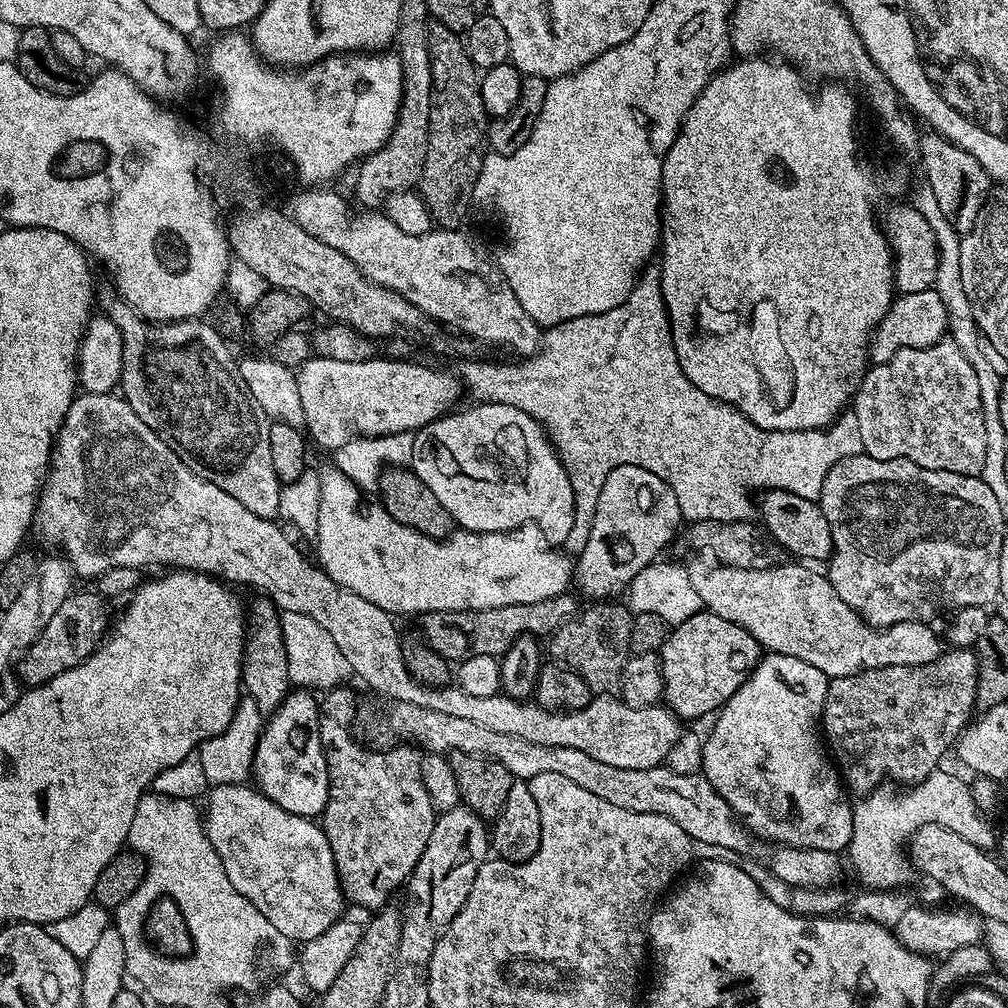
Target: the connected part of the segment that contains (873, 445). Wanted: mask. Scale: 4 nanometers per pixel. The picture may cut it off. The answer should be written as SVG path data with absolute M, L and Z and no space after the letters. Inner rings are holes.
M951 338L925 348L903 348L881 364L872 364L854 397L863 455L918 462L928 470L980 476L990 429L984 421L984 396L972 360Z

